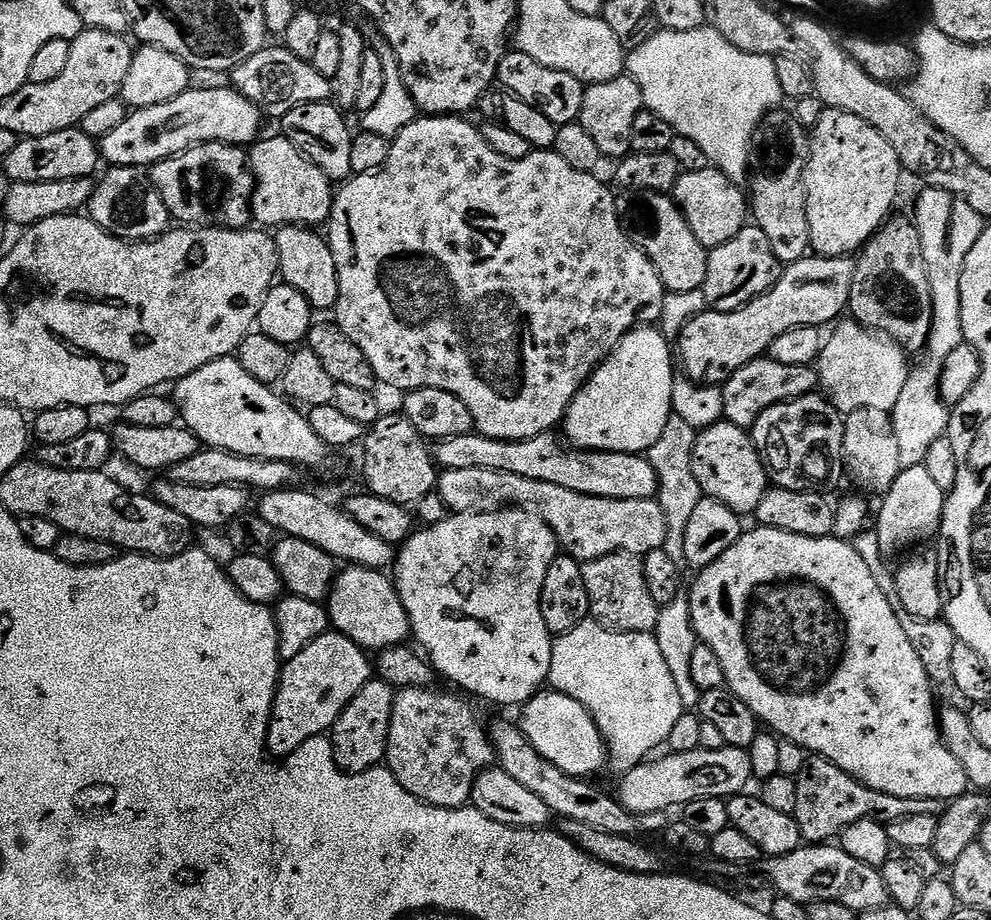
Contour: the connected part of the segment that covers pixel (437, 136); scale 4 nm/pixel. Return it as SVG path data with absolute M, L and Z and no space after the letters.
M421 115L414 123L406 126L394 137L390 158L386 158L386 162L377 172L361 172L339 185L332 201L332 212L328 216L326 225L326 239L332 248L334 262L338 266L338 290L340 293L334 309L334 315L336 315L334 323L342 329L346 338L350 338L350 342L354 342L354 346L358 346L358 350L362 350L362 354L366 354L370 366L374 366L374 374L381 385L389 384L390 387L396 388L399 384L405 384L403 387L408 390L414 388L447 390L449 394L454 394L454 398L462 398L462 402L466 402L466 410L470 410L475 431L479 435L489 436L495 440L529 440L535 436L551 433L555 429L552 427L555 424L557 427L563 421L564 415L568 413L570 402L578 394L580 387L592 377L598 365L603 364L605 358L616 349L618 342L622 342L622 338L627 332L631 332L637 325L652 326L659 321L666 289L664 283L658 278L658 270L648 261L648 255L636 243L629 240L627 234L620 228L620 219L616 213L616 196L599 180L599 175L574 170L574 166L569 166L555 150L534 150L526 158L518 158L517 160L502 158L502 154L490 150L483 131L479 127L475 128L474 125L467 124L464 120L467 119L460 116Z

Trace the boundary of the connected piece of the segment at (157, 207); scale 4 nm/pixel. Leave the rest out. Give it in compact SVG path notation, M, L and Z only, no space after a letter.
M109 167L101 180L95 181L92 197L86 205L87 215L98 226L123 240L139 242L157 240L170 228L170 217L162 194L152 185L152 177L143 168Z

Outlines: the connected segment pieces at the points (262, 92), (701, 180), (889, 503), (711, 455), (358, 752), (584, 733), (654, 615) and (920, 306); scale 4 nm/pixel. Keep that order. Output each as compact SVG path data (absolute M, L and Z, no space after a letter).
M266 46L258 54L254 54L254 58L246 58L246 62L242 62L230 73L231 87L257 104L265 117L279 118L290 114L294 106L333 99L332 81L322 78L322 74L314 70L310 60L298 58L286 47L272 47Z
M717 168L681 171L670 195L682 210L686 222L690 222L694 238L698 238L698 242L702 242L706 249L711 250L722 246L722 242L730 242L730 238L734 238L734 234L738 234L749 223L750 200L745 189L726 178L726 174L722 174Z
M923 464L900 471L897 480L879 501L880 513L874 516L874 529L883 555L899 557L917 546L927 545L924 544L927 540L935 541L940 531L945 499L942 486L937 486L930 470L926 470Z
M727 422L711 424L699 433L693 452L693 474L707 499L722 502L741 518L756 513L758 502L762 502L770 487L768 469L749 429Z
M373 678L354 694L354 698L342 710L336 724L330 730L332 757L341 772L365 772L377 767L388 755L388 739L390 738L390 718L394 714L394 702L397 689L386 681Z
M541 690L527 704L523 705L522 712L524 712L524 717L519 717L518 720L520 729L526 734L530 746L534 746L534 750L538 750L538 754L542 754L542 758L546 758L546 762L554 762L554 766L558 766L558 770L571 776L595 777L595 772L603 766L604 760L606 761L606 745L594 718L577 700L561 692Z
M615 552L597 560L589 560L582 567L582 578L586 582L591 619L597 620L611 632L655 633L661 605L650 598L641 557L631 556L629 552Z
M893 215L868 239L855 262L854 282L850 286L847 306L851 319L864 328L887 336L905 353L923 352L932 329L932 295L921 229L917 225L915 228L904 216Z

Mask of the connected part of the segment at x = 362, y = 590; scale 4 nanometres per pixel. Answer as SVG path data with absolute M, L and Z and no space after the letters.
M348 566L345 569L332 583L326 601L331 627L372 654L379 654L385 648L401 647L407 641L404 639L409 639L412 627L395 583L389 577L387 580L383 571L374 568Z

